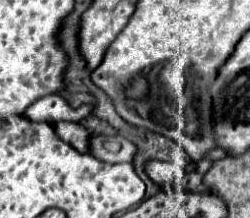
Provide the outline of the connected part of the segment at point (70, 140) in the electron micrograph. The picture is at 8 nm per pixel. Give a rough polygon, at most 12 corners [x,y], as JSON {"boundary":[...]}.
{"boundary":[[80,123],[54,125],[62,141],[90,153],[90,131]]}

